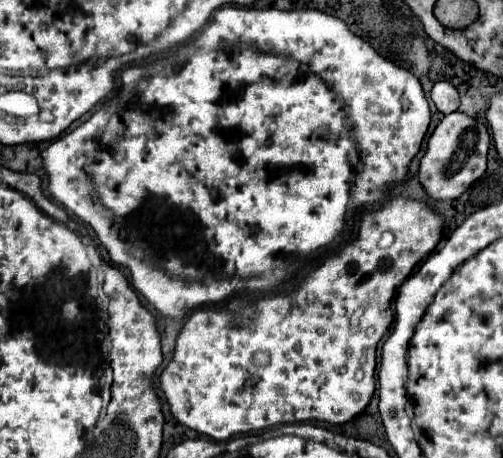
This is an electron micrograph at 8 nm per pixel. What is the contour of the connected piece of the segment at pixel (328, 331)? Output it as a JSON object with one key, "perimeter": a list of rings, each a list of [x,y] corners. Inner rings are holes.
{"perimeter":[[[393,198],[387,204],[383,204],[377,210],[365,210],[362,213],[361,228],[359,228],[359,236],[353,244],[345,245],[341,252],[333,255],[333,258],[325,260],[315,272],[311,272],[297,288],[285,292],[285,294],[275,294],[269,298],[259,298],[259,300],[247,300],[247,298],[233,298],[227,306],[223,308],[199,308],[191,314],[191,318],[185,322],[185,328],[179,332],[177,338],[177,348],[175,348],[175,356],[173,360],[167,364],[167,368],[163,370],[159,382],[161,382],[161,390],[167,396],[167,402],[171,404],[171,412],[177,418],[177,422],[181,422],[183,426],[201,432],[205,436],[211,436],[213,440],[229,440],[235,434],[241,432],[251,432],[251,430],[261,430],[261,428],[269,428],[275,424],[287,424],[287,422],[309,422],[309,420],[321,420],[321,422],[329,422],[329,424],[345,424],[349,422],[353,416],[357,416],[359,412],[363,412],[363,408],[369,404],[371,396],[376,389],[375,368],[376,368],[376,350],[379,340],[385,336],[385,332],[389,330],[391,322],[393,322],[393,310],[391,310],[391,300],[399,288],[399,284],[403,280],[407,280],[415,266],[427,258],[433,248],[439,244],[441,240],[441,226],[443,226],[443,218],[439,214],[435,214],[427,204],[417,202],[417,200],[409,200],[409,198]],[[259,352],[269,354],[269,362],[265,366],[257,366],[255,364],[255,356]]]}

